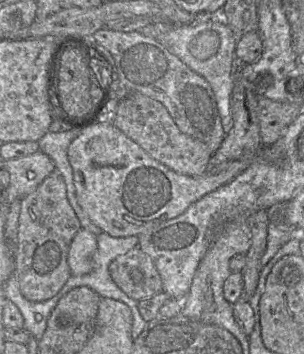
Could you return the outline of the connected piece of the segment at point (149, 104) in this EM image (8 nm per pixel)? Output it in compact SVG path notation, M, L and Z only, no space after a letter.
M129 92L119 100L113 125L152 158L181 175L200 175L210 165L212 153L206 145L182 133L161 102L139 92Z

